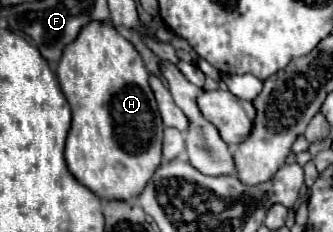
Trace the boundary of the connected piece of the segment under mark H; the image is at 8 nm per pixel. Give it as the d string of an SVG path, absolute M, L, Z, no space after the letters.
M90 22L80 30L76 42L64 48L58 64L58 82L72 108L72 128L66 138L64 158L70 174L90 188L100 200L132 200L142 194L148 180L162 162L164 124L148 84L148 72L134 46L108 22Z

